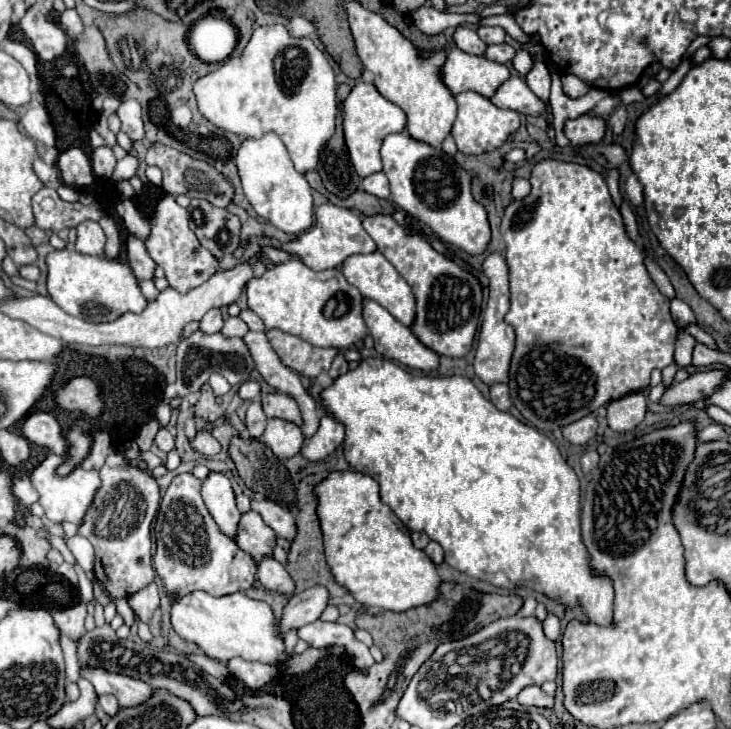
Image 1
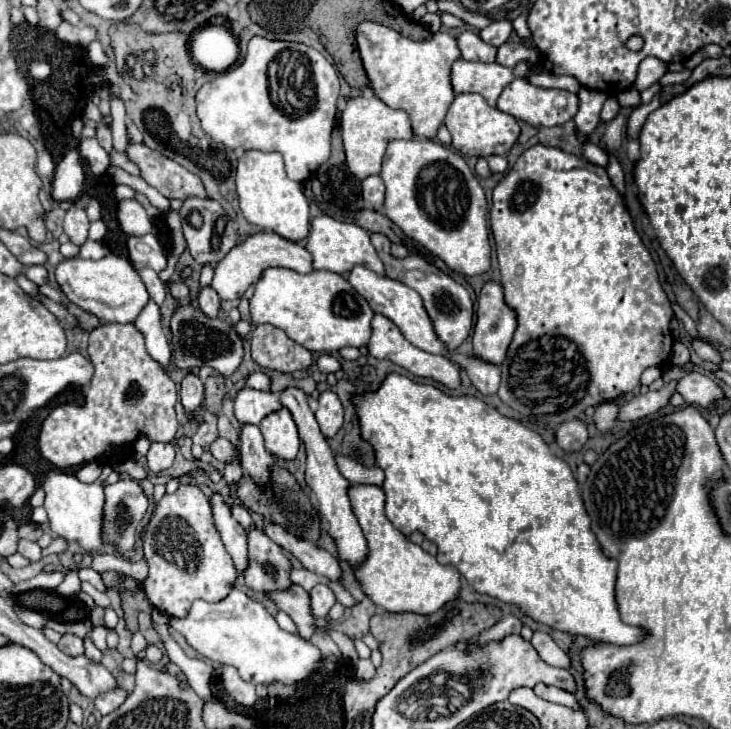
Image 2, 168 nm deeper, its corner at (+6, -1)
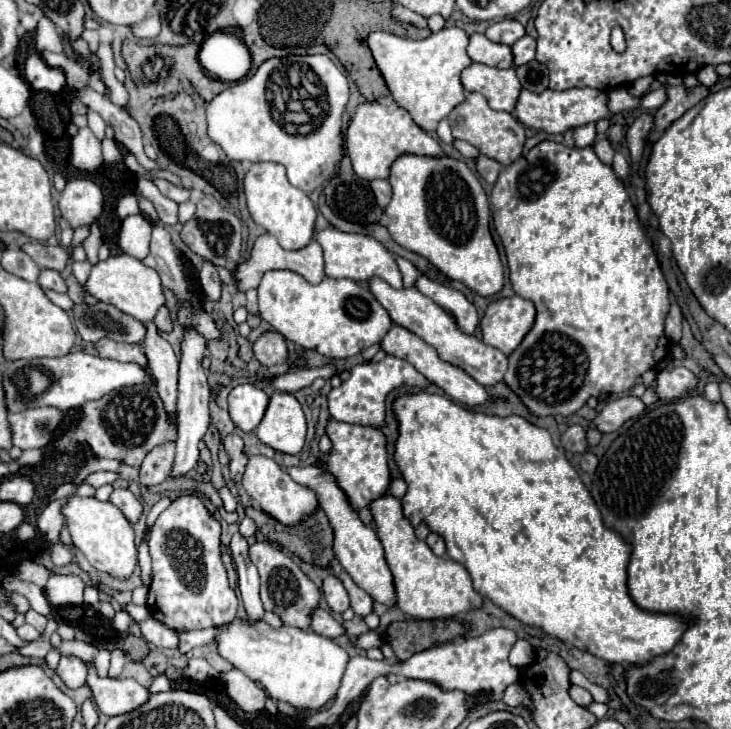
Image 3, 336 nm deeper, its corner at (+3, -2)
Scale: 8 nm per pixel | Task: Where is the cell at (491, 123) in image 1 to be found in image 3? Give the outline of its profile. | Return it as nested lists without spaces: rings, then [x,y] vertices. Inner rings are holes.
[[[470,92],[466,94],[466,100],[458,104],[450,114],[448,122],[452,128],[452,134],[456,140],[466,140],[472,146],[476,146],[484,156],[498,160],[500,164],[508,166],[514,160],[520,158],[522,148],[524,148],[524,126],[510,114],[510,112],[496,112],[488,106],[486,98],[482,94]]]

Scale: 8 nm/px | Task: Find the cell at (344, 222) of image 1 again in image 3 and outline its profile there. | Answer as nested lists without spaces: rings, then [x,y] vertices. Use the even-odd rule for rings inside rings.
[[[328,226],[320,232],[316,232],[316,242],[324,250],[324,270],[330,278],[350,278],[366,282],[370,276],[378,276],[386,280],[392,288],[402,288],[402,276],[398,272],[398,266],[392,258],[392,254],[372,236],[356,234],[356,232],[342,232],[334,226]]]

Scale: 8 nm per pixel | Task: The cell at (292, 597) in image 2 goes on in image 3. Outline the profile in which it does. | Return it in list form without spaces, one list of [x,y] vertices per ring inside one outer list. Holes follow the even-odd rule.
[[[318,606],[316,610],[312,610],[310,628],[312,628],[316,634],[326,636],[326,638],[336,638],[336,636],[344,634],[342,624],[338,624],[338,622],[330,616],[330,612],[326,612],[326,610],[320,608],[320,606]]]

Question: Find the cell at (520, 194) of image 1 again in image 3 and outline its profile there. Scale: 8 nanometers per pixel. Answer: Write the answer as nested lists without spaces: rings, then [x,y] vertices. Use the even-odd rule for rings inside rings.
[[[454,140],[454,148],[464,156],[464,158],[468,158],[468,160],[476,160],[478,156],[480,156],[480,152],[476,152],[468,142],[464,142],[464,140]]]

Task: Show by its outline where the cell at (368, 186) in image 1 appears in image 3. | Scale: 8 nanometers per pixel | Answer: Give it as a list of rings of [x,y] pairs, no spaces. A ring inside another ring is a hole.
[[[372,180],[370,182],[370,188],[374,192],[374,198],[376,198],[376,204],[384,210],[390,202],[390,196],[392,196],[392,188],[386,180]]]

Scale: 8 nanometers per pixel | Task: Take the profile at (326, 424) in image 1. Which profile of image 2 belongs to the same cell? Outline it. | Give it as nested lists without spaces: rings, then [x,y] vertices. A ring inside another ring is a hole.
[[[323,391],[319,397],[319,409],[315,411],[317,423],[321,427],[321,433],[329,439],[333,437],[341,425],[343,425],[343,405],[333,391]]]

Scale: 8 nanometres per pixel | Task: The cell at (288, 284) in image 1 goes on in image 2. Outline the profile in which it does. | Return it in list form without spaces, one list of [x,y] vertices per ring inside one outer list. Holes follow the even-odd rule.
[[[265,269],[255,283],[255,295],[251,299],[251,319],[255,325],[271,323],[283,329],[295,343],[317,353],[367,345],[373,315],[375,311],[353,285],[343,275],[331,271],[301,275],[291,269]]]

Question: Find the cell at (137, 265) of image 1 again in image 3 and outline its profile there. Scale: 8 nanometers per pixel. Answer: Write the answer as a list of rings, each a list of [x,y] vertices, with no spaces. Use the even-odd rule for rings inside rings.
[[[162,306],[162,308],[158,310],[158,314],[156,314],[156,318],[154,318],[154,324],[158,326],[160,332],[172,330],[172,318],[170,318],[170,312],[168,312],[166,306]]]

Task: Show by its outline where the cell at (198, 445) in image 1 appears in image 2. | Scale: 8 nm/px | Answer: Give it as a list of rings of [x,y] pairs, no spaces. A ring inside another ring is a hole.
[[[217,437],[211,443],[211,453],[221,463],[233,463],[235,461],[235,447],[227,439],[223,439],[223,437]]]

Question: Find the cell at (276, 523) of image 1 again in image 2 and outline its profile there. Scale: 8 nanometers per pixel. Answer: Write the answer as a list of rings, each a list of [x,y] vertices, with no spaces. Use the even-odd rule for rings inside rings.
[[[267,525],[265,533],[277,545],[281,545],[289,553],[293,553],[303,563],[305,569],[309,569],[317,575],[323,575],[333,583],[341,583],[343,569],[341,569],[339,561],[331,553],[321,549],[319,545],[315,545],[311,541],[297,541],[297,537],[289,537],[289,533],[285,533],[285,529],[277,529],[277,525]]]

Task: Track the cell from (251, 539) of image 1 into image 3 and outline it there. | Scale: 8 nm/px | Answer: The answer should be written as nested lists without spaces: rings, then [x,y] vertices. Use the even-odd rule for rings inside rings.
[[[272,542],[252,544],[250,546],[250,558],[260,572],[260,580],[262,580],[260,596],[262,596],[264,610],[278,614],[284,620],[284,624],[288,624],[288,626],[308,630],[310,628],[310,610],[316,608],[320,602],[318,586],[300,570],[300,566],[290,556],[286,556]]]

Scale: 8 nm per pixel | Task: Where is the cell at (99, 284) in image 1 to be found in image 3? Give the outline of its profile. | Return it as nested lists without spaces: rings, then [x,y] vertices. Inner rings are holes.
[[[128,254],[110,256],[94,264],[82,290],[100,302],[106,302],[116,306],[118,310],[124,310],[124,314],[132,314],[132,318],[140,318],[140,322],[154,320],[158,308],[164,304],[164,292],[162,292],[158,272],[144,266],[138,258]]]

